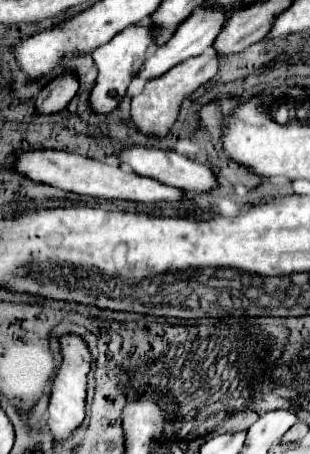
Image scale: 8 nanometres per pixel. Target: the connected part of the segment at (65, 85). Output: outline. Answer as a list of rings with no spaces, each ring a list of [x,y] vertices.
[[[65,70],[63,74],[59,74],[57,78],[53,78],[37,96],[35,100],[35,106],[37,106],[37,112],[45,112],[45,114],[51,114],[51,112],[59,112],[63,110],[69,100],[75,96],[79,88],[79,82],[77,82],[77,74],[75,70]]]

